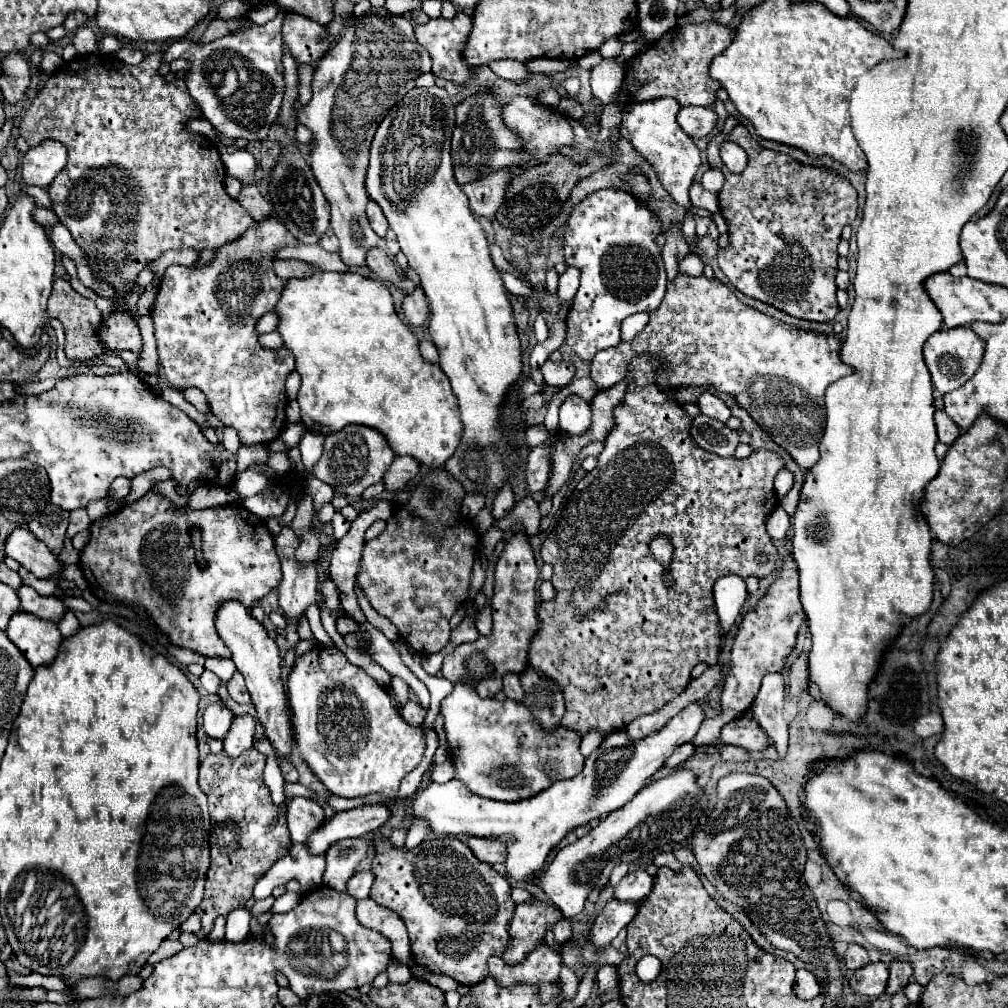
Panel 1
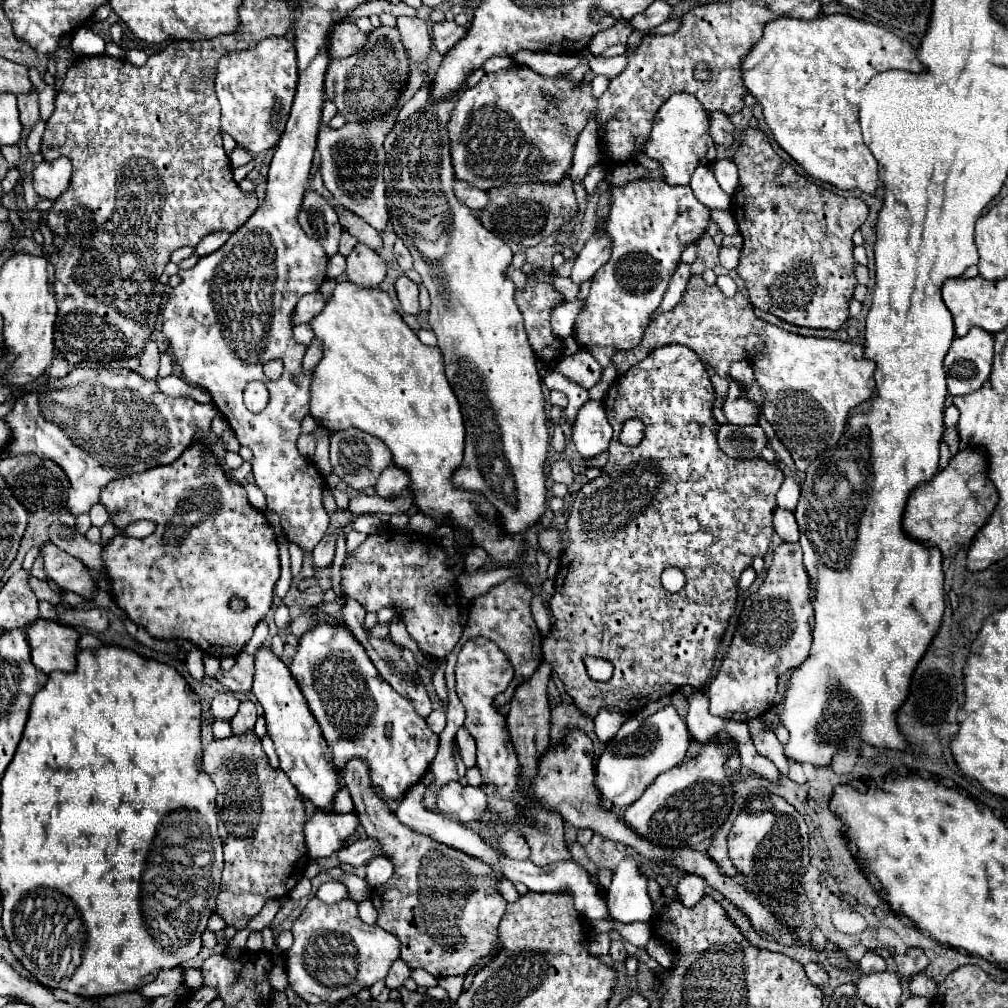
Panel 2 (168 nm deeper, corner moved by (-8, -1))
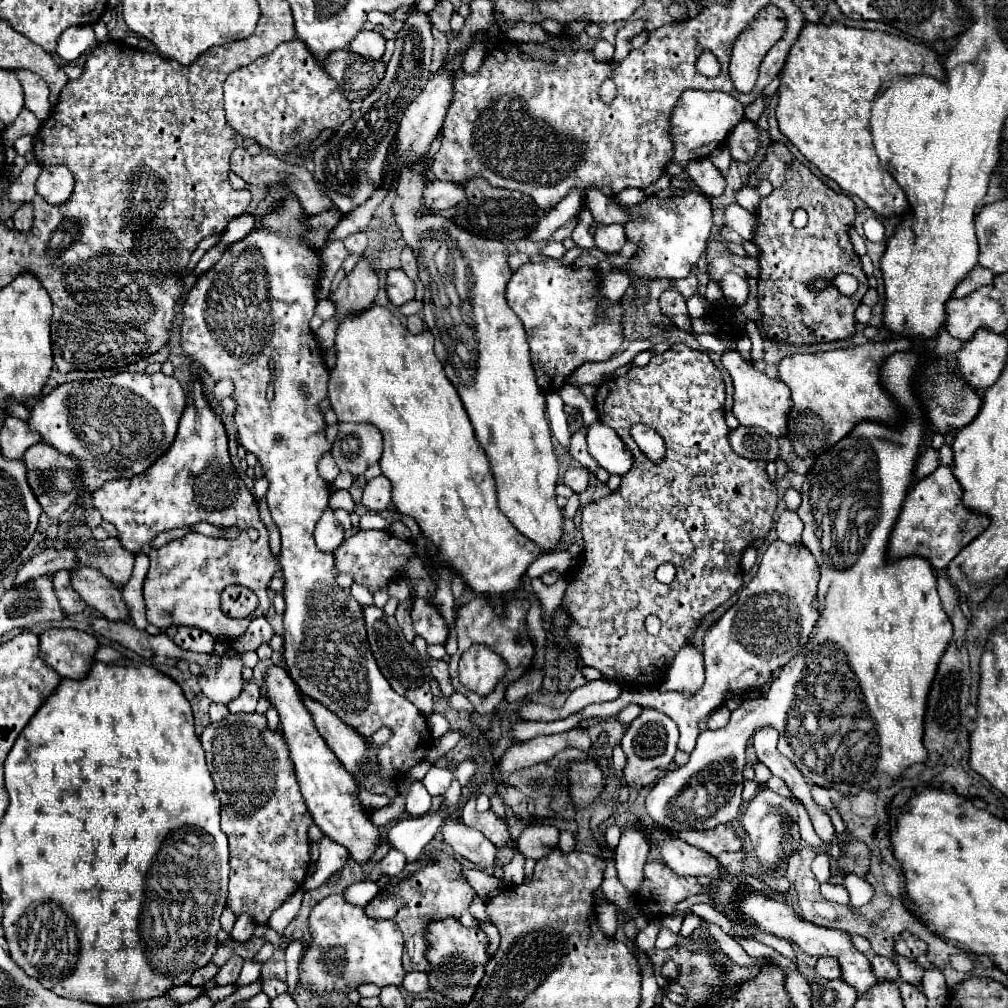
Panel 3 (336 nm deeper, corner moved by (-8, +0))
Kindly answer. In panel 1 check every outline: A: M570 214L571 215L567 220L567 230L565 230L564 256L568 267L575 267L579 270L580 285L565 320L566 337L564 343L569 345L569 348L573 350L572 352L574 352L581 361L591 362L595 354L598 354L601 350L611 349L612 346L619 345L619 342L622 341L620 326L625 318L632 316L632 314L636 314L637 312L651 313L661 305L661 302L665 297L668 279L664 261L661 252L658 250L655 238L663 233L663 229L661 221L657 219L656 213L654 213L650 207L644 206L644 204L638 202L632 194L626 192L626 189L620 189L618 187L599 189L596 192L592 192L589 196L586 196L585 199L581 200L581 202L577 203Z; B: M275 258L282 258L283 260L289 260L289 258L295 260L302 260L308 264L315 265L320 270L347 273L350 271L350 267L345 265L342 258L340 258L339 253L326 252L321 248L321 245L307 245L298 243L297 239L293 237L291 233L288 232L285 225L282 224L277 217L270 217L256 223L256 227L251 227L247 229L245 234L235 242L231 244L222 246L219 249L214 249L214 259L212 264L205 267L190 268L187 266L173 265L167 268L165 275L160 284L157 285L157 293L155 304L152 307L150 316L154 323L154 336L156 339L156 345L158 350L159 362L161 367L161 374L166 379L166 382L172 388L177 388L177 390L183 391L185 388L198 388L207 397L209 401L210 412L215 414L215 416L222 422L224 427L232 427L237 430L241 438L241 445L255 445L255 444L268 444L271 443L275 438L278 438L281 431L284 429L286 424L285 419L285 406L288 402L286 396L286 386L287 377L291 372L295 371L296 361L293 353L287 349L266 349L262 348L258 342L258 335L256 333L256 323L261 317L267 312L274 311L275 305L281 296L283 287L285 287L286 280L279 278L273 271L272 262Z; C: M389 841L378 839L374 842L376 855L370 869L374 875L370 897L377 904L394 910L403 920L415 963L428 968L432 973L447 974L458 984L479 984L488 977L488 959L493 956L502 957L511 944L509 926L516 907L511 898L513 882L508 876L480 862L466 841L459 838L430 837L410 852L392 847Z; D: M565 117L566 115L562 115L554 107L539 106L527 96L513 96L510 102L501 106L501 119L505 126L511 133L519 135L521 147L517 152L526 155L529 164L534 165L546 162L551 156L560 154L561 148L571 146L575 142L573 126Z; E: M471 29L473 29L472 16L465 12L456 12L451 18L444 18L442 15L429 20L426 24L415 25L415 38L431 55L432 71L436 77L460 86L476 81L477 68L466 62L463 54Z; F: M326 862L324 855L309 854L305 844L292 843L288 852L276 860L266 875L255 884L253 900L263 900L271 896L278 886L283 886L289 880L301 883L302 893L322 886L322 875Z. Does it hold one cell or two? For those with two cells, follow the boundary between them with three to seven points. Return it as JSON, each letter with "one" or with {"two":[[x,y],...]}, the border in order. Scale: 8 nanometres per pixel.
{"A":"one","B":{"two":[[298,244],[283,245],[274,253],[276,257]]},"C":"one","D":"one","E":"one","F":"one"}

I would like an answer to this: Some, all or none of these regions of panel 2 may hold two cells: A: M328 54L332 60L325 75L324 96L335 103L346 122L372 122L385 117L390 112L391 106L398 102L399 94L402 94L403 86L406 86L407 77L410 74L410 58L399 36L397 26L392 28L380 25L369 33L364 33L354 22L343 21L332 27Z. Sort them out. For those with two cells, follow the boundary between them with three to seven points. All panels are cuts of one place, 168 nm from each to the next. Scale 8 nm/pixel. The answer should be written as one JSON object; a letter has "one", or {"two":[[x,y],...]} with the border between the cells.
{"A":{"two":[[368,33],[363,45],[353,54],[332,59]]}}

